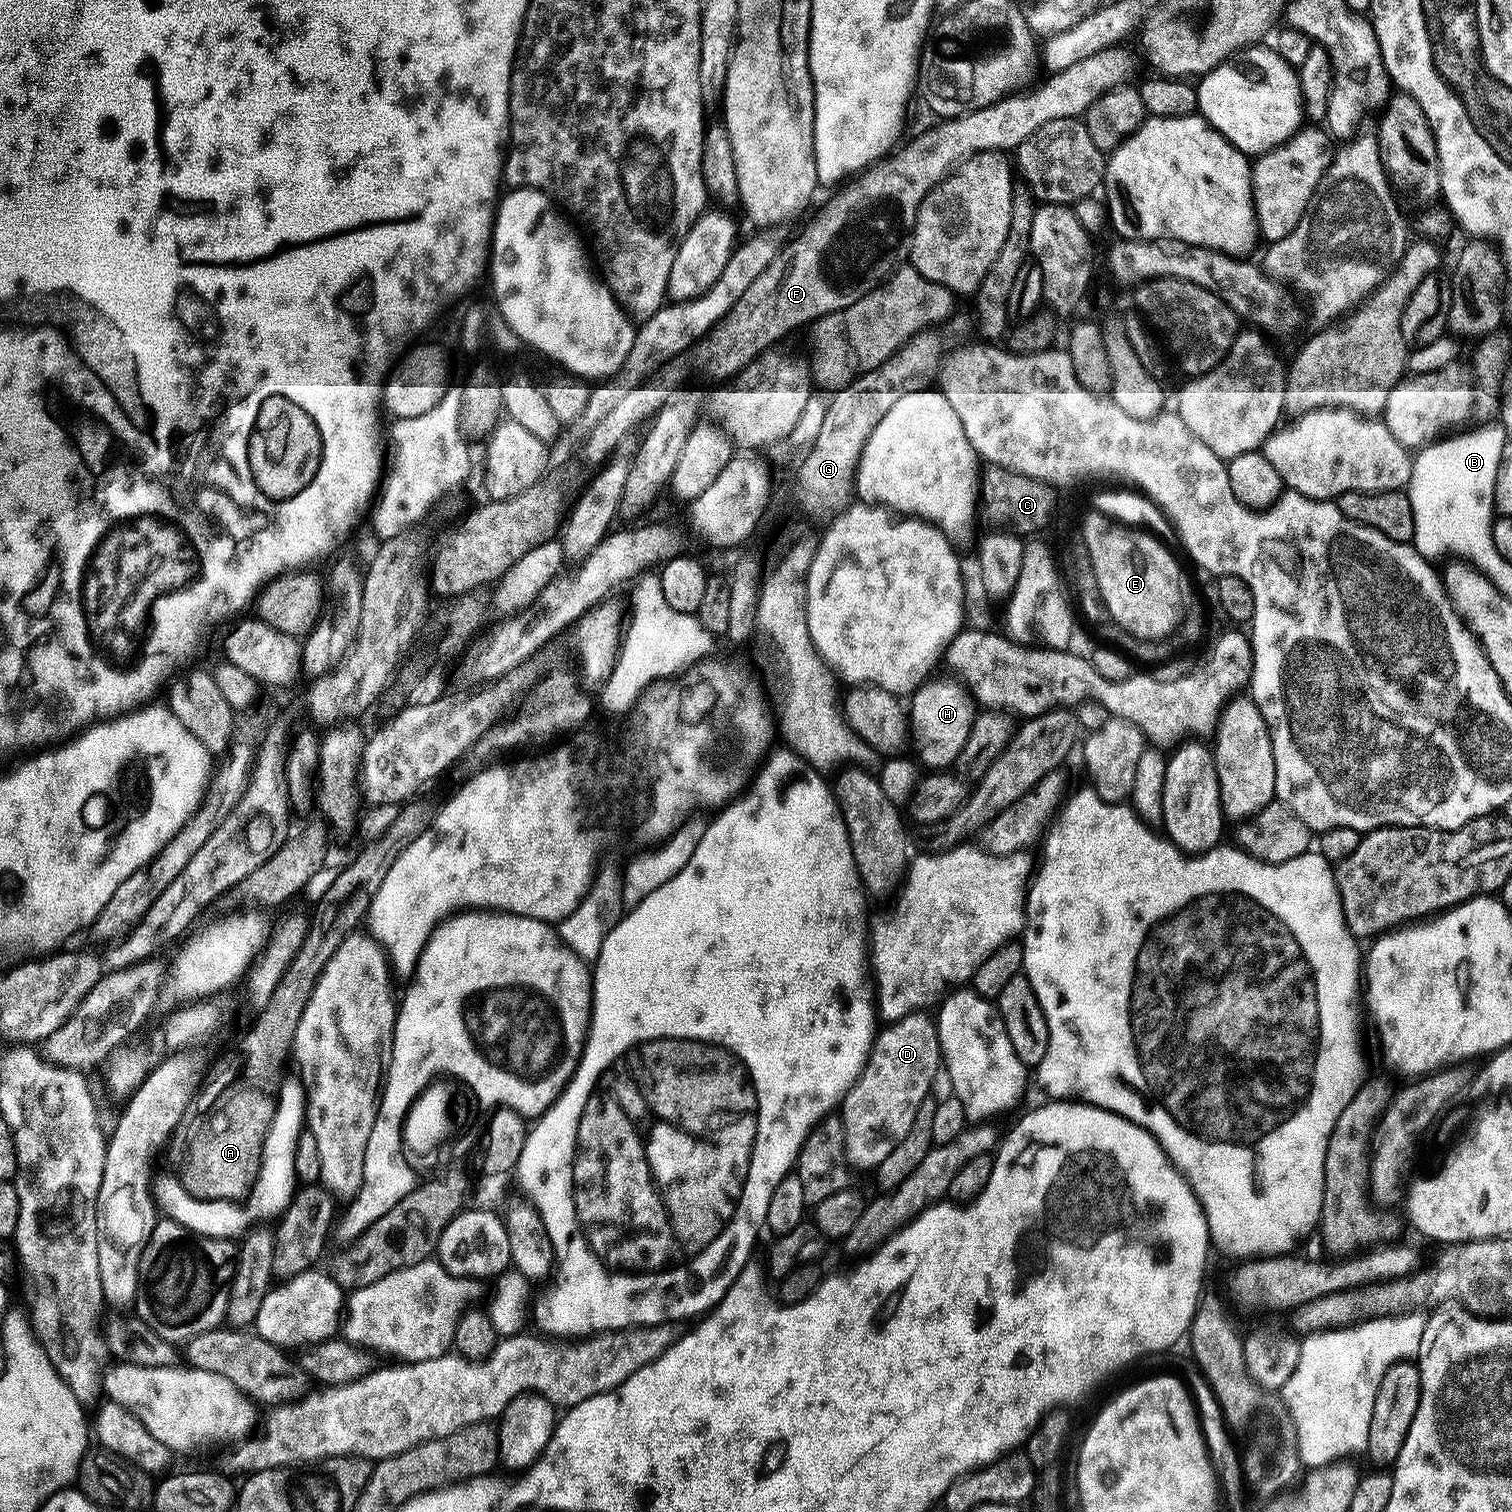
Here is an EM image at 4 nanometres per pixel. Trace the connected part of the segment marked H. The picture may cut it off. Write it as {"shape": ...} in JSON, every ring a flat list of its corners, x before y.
{"shape":[[936,679,925,680,910,696,910,736,914,748,916,744,919,763,923,767,925,764,928,770,944,770,959,761,962,746,966,746,966,738,970,738,972,723,978,715,977,701,959,679]]}

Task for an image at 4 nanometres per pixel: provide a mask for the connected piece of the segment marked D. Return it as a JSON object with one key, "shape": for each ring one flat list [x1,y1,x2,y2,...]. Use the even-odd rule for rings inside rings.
{"shape":[[914,1010,910,1014,906,1014,900,1020,894,1020,885,1023,883,1027,876,1033,876,1038,872,1042,872,1049,868,1051,868,1063,864,1065,864,1069,860,1071,860,1076,850,1086,850,1090,844,1095,842,1103,838,1108,838,1116,842,1121,843,1135,842,1135,842,1152,848,1160,856,1168,868,1168,868,1170,875,1169,877,1164,882,1162,882,1158,886,1158,886,1154,890,1154,890,1150,894,1150,894,1146,898,1146,898,1142,902,1142,902,1138,906,1138,906,1134,910,1130,910,1126,914,1122,916,1117,916,1111,918,1106,922,1106,922,1102,929,1099,930,1093,928,1092,932,1088,932,1079,936,1076,936,1068,941,1067,942,1053,940,1051,940,1039,936,1033,936,1022,931,1015,927,1016,927,1011]]}

